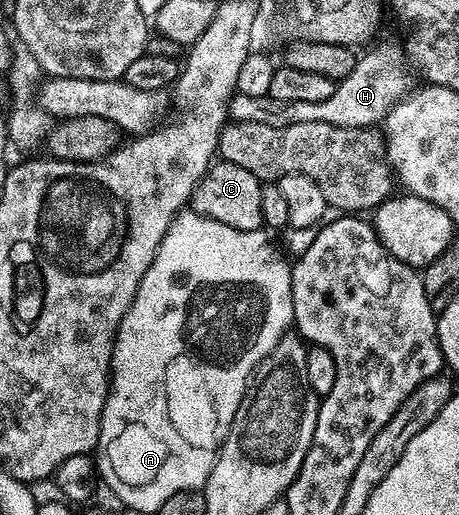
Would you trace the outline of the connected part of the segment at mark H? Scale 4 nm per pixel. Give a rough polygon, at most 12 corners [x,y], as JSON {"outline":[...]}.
{"outline":[[374,44],[323,103],[236,92],[234,122],[368,129],[411,93],[393,45]]}

